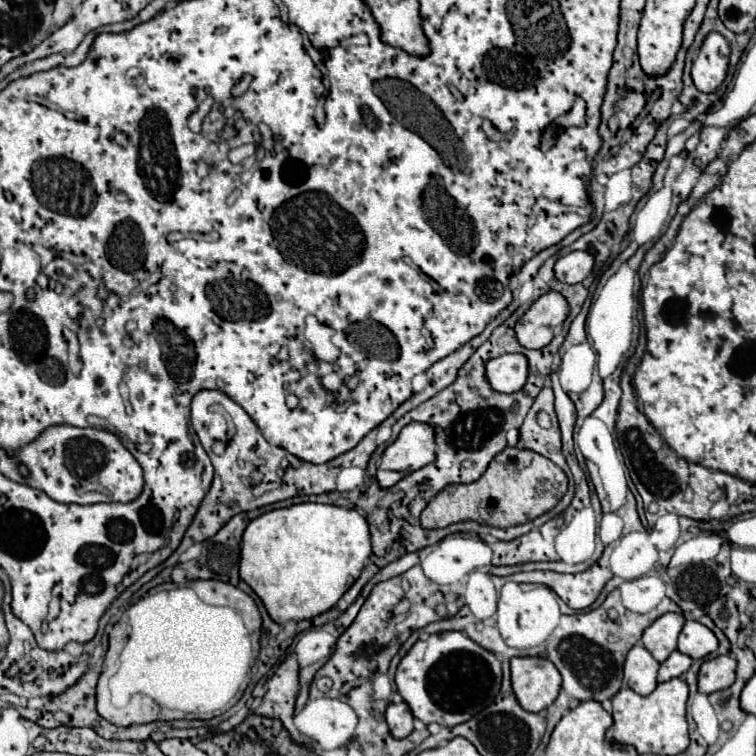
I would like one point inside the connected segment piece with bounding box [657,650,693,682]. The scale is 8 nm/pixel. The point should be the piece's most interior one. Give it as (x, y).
(677, 664)

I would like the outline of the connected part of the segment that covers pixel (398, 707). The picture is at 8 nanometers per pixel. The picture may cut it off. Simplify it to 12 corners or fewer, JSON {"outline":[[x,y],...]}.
{"outline":[[405,702],[389,704],[385,718],[393,738],[413,732],[413,714]]}

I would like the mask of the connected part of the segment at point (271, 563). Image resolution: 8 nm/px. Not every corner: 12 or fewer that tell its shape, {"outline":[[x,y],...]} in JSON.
{"outline":[[303,502],[265,512],[239,576],[271,620],[311,620],[359,578],[365,516]]}

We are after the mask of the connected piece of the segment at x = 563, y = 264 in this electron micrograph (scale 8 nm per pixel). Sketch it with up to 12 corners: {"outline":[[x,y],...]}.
{"outline":[[569,252],[555,262],[555,278],[583,282],[593,268],[591,252]]}

